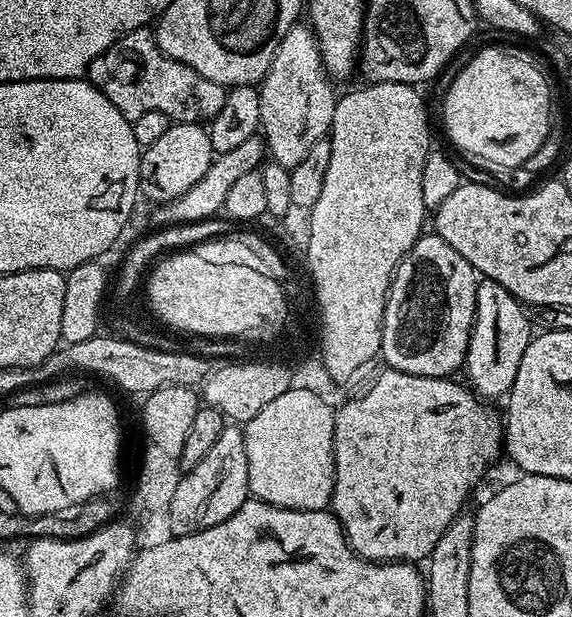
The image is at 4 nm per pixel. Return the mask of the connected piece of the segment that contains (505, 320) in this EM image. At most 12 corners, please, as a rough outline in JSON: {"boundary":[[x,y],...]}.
{"boundary":[[496,281],[476,293],[464,372],[483,400],[509,396],[532,338]]}

